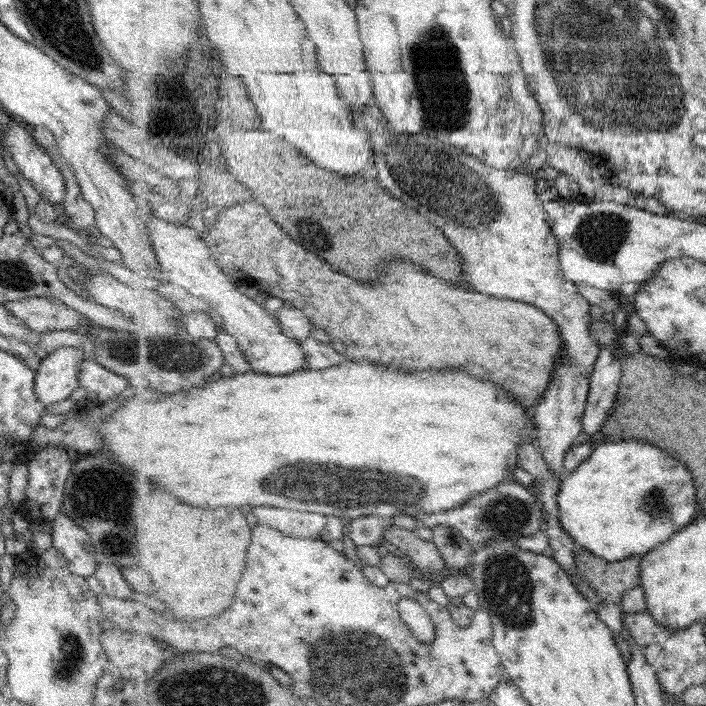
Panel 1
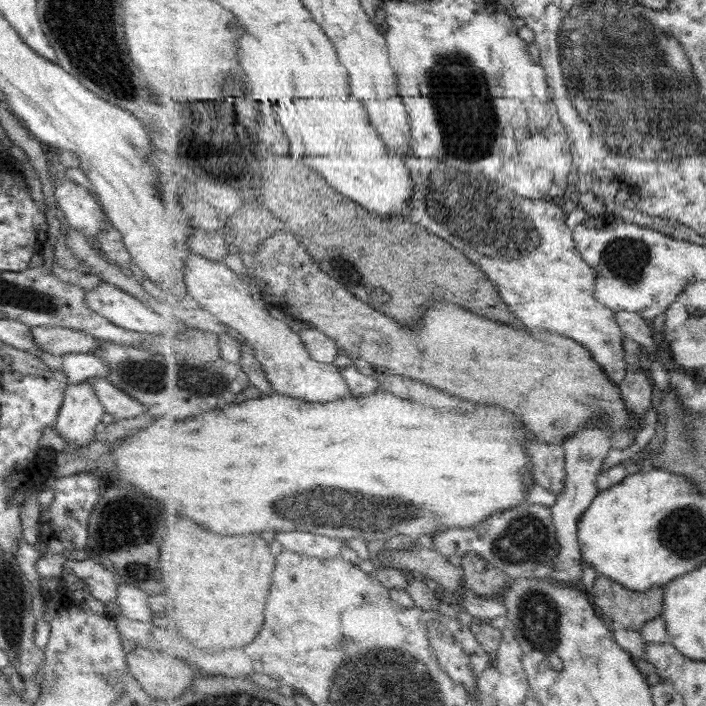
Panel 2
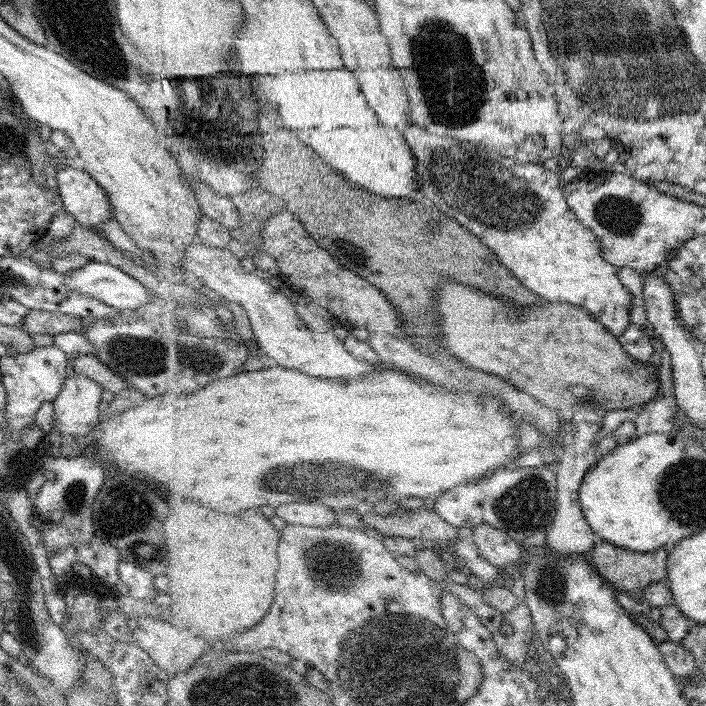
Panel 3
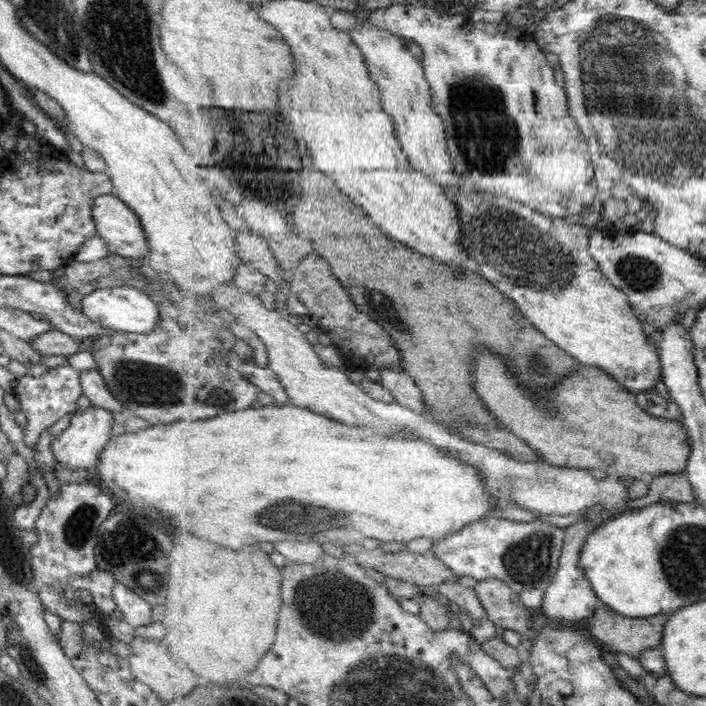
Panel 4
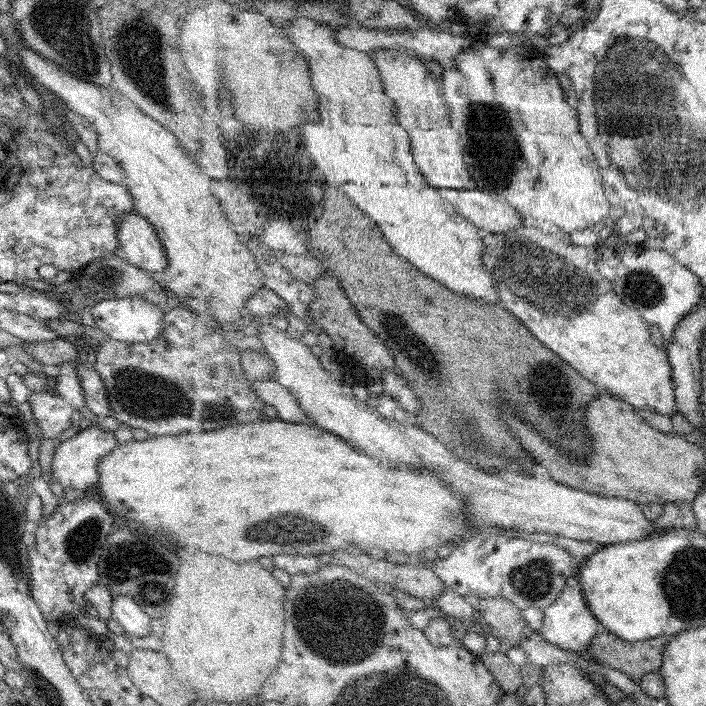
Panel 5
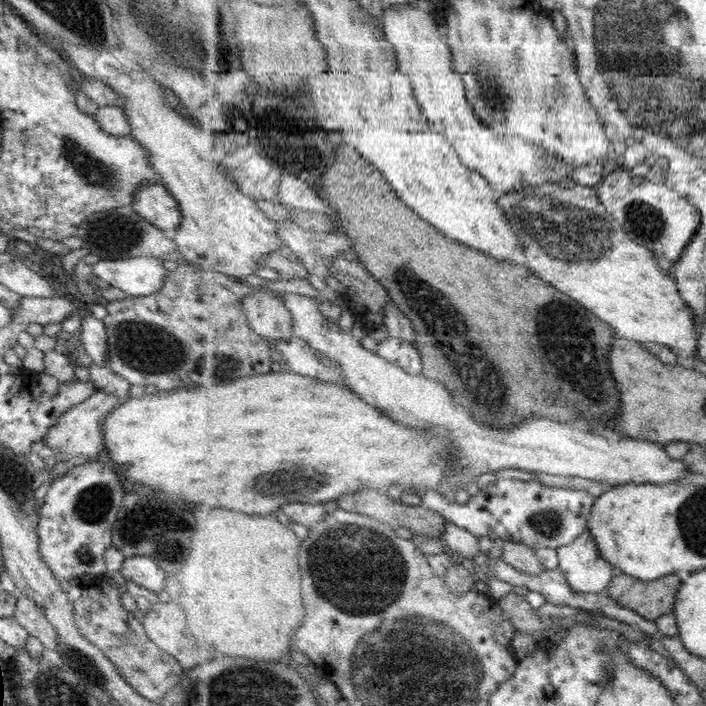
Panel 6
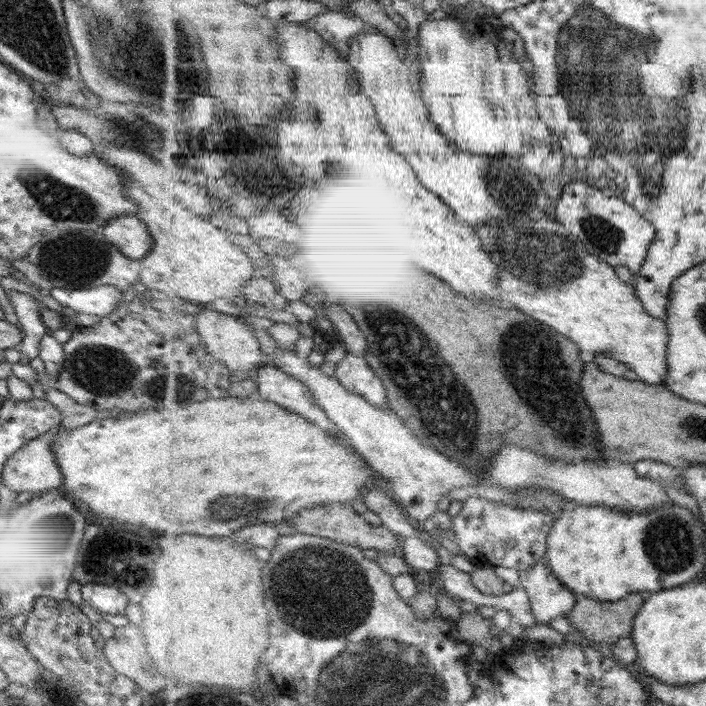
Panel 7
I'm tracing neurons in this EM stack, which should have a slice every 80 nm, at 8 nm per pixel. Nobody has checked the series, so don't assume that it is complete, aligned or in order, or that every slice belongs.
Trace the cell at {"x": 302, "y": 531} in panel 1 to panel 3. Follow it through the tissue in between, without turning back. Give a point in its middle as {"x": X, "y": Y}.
{"x": 317, "y": 515}

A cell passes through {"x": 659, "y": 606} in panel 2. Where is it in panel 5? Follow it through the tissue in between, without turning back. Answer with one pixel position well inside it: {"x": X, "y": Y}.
{"x": 636, "y": 659}

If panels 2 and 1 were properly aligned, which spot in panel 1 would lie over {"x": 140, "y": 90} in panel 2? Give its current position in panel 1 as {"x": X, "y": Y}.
{"x": 111, "y": 65}

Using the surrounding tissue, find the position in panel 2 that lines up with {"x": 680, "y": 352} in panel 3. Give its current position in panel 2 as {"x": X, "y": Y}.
{"x": 679, "y": 394}

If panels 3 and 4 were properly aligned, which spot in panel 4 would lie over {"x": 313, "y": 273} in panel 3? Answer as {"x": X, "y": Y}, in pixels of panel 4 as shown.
{"x": 335, "y": 314}

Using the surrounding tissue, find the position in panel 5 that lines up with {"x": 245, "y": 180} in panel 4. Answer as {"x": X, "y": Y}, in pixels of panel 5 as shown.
{"x": 258, "y": 194}

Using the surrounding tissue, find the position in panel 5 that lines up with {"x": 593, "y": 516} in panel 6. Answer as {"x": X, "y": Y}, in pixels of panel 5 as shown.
{"x": 576, "y": 576}

